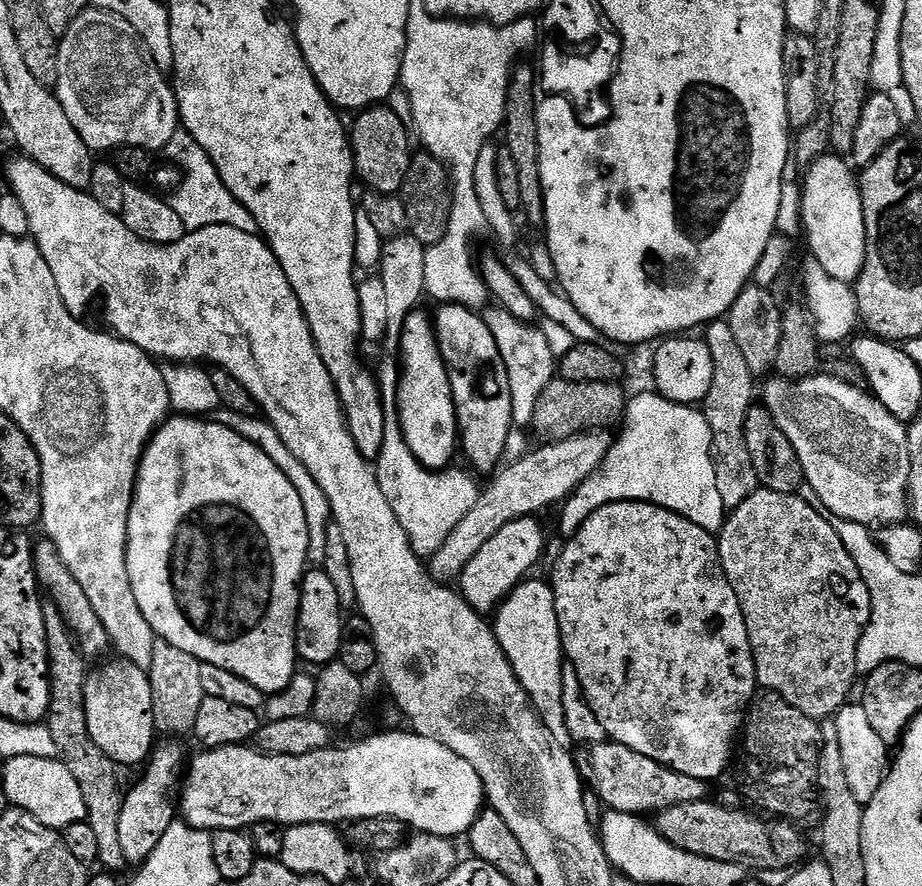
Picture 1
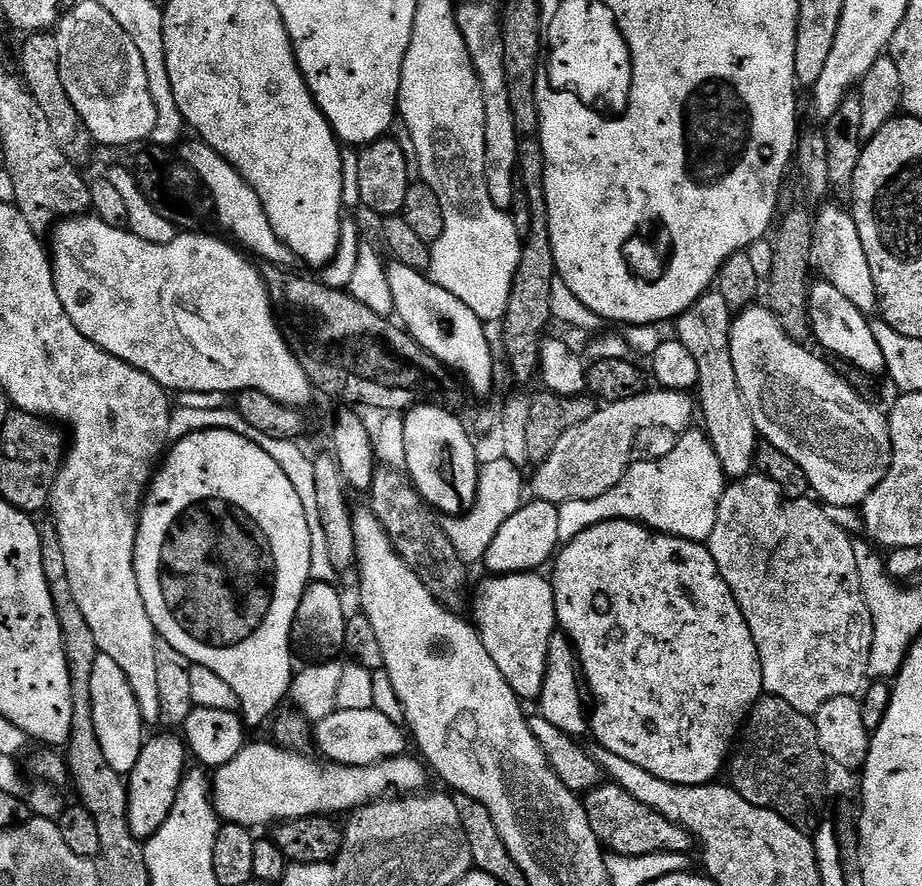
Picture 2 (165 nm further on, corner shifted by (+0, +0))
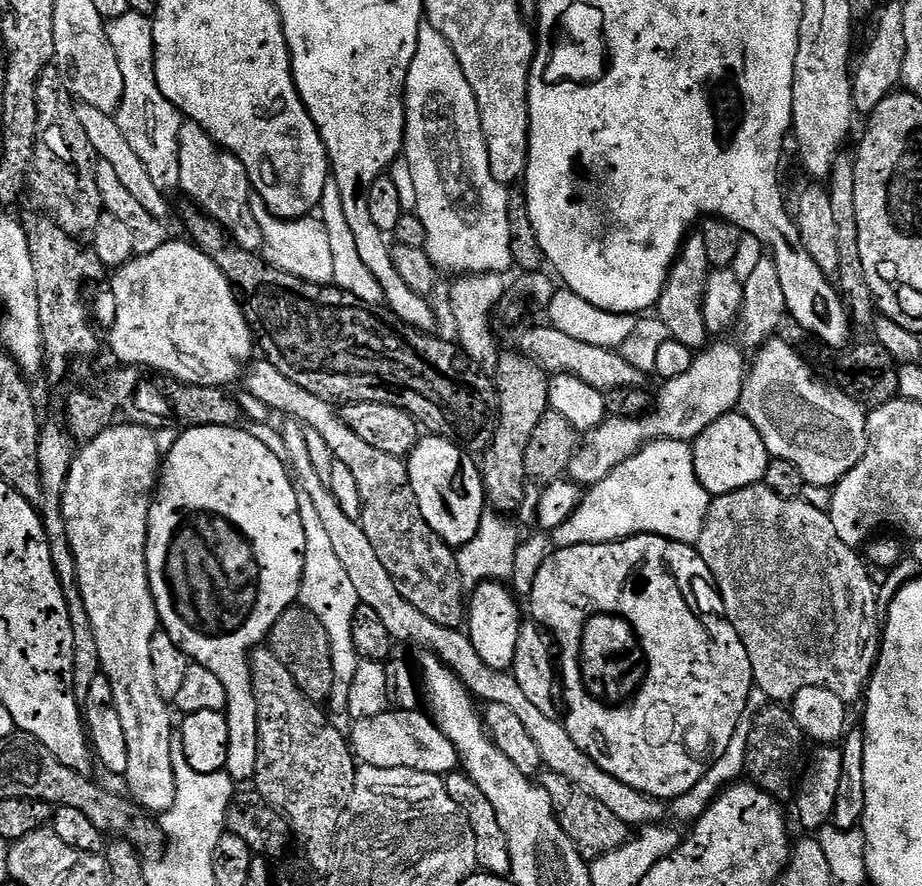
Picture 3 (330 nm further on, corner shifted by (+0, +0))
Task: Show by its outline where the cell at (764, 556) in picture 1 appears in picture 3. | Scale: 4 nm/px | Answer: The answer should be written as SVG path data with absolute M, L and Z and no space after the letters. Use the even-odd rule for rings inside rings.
M763 483L746 486L744 489L734 490L733 493L717 496L709 503L702 534L694 547L700 553L702 562L710 566L724 609L728 612L728 621L734 626L734 630L738 630L738 638L742 638L742 646L746 646L746 654L750 654L755 687L759 691L761 688L769 696L767 698L769 701L790 702L798 694L798 690L806 690L806 686L822 686L826 690L834 690L834 694L838 694L838 698L846 702L853 702L852 700L856 699L859 701L865 695L868 681L871 680L872 672L876 668L876 657L880 654L882 639L882 616L876 605L878 588L875 583L872 585L872 580L868 577L869 565L865 557L838 538L828 512L815 509L801 498L795 500L782 498Z

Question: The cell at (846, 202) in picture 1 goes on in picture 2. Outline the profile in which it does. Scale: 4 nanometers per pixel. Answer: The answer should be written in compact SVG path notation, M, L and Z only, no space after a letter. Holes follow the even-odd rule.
M825 203L821 212L814 216L812 234L812 254L815 267L832 283L832 292L842 294L844 304L865 314L877 311L876 287L874 274L870 274L870 262L866 262L866 250L862 250L862 237L858 235L858 226L847 207L839 208L836 204Z

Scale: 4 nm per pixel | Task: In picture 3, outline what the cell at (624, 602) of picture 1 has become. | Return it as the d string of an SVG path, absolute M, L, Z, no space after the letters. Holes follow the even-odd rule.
M641 534L627 536L625 540L612 541L609 544L556 548L538 570L538 576L533 582L530 603L533 616L531 619L547 629L554 640L556 635L558 668L562 673L562 704L563 707L564 704L568 707L568 717L563 717L562 720L564 728L570 734L570 738L574 738L574 744L598 767L606 770L606 774L614 774L618 782L626 782L626 786L634 786L634 790L642 794L653 796L656 800L671 802L686 794L686 790L698 786L706 770L710 770L710 766L714 766L718 758L729 755L731 748L728 747L740 728L740 719L748 708L748 699L751 698L752 692L754 693L750 654L746 654L746 646L742 646L738 630L734 630L734 626L728 621L728 612L724 609L710 566L702 562L700 553L693 545L682 544L679 540L668 540L664 536Z

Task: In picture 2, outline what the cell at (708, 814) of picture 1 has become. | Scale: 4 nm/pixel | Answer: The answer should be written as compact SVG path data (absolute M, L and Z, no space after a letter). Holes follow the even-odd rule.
M601 782L588 791L583 797L586 818L590 818L590 830L600 839L601 845L609 853L618 856L649 856L659 852L693 851L692 835L682 826L670 822L658 810L650 810L638 798L631 796L621 784L615 782Z

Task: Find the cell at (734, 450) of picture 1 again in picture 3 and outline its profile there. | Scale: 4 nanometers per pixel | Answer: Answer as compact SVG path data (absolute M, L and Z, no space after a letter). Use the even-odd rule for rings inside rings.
M689 235L671 270L668 271L668 281L654 309L655 315L668 327L669 337L693 350L703 349L710 340L704 317L704 295L708 285L708 273L711 271L713 266L710 258L706 258L706 242L703 235Z

